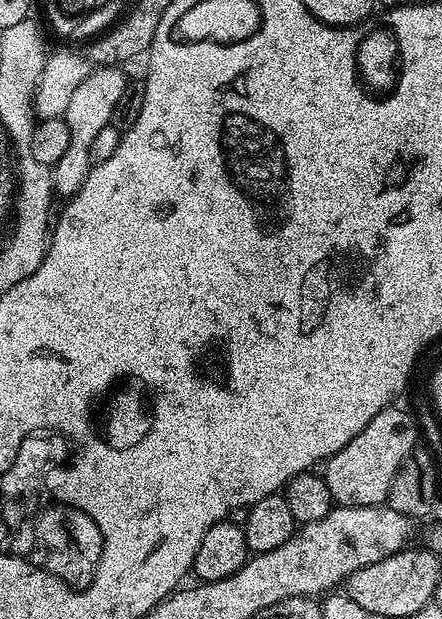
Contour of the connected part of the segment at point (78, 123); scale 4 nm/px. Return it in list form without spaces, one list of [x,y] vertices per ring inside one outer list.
[[[96,67],[73,90],[73,98],[69,98],[69,106],[65,110],[62,120],[69,126],[69,150],[65,150],[65,155],[57,161],[51,168],[51,182],[53,192],[56,197],[70,198],[81,190],[85,178],[92,170],[91,155],[89,146],[93,146],[93,138],[100,130],[105,130],[105,126],[110,123],[110,115],[113,108],[124,93],[129,76],[126,76],[122,67],[100,68]]]

